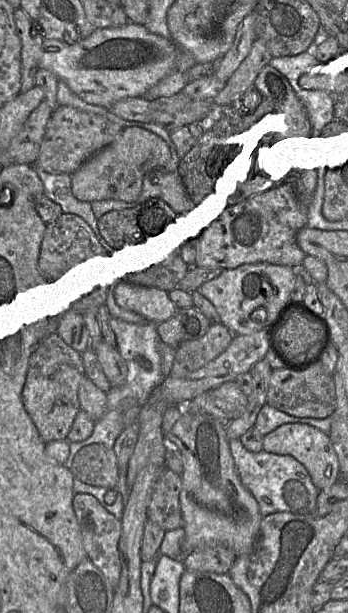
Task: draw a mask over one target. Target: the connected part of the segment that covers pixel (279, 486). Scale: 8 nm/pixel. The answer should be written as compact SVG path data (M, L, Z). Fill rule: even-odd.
M229 439L236 471L244 487L259 504L263 517L278 512L309 515L316 510L320 490L313 484L306 468L290 455L276 455L266 451L248 451L239 439Z

